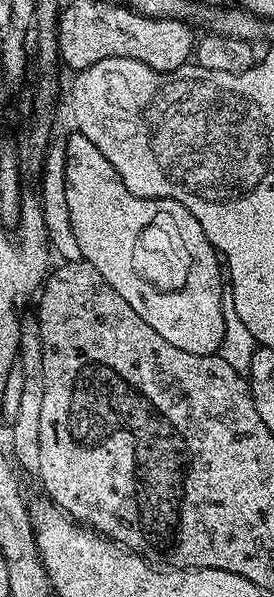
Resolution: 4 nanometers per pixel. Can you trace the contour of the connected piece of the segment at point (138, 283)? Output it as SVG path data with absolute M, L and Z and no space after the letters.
M70 134L66 137L64 198L68 198L68 218L72 218L72 230L69 235L74 239L75 246L78 247L77 255L92 266L96 266L100 278L104 278L104 282L108 282L108 286L112 286L112 290L116 290L116 294L120 294L120 298L124 298L124 302L128 302L128 306L132 306L132 310L136 310L140 314L140 318L144 318L144 322L148 322L148 326L152 326L152 330L156 330L156 334L160 334L166 341L172 342L172 346L180 346L180 350L188 350L188 354L215 355L224 338L224 310L222 309L224 268L220 263L218 253L206 240L204 230L200 230L198 219L183 204L175 200L145 200L132 195L124 186L124 182L120 182L120 174L116 174L116 170L112 170L112 162L108 162L104 158L104 154L100 154L100 150L96 150L96 146L92 146L92 142L88 142L88 138L77 134Z

